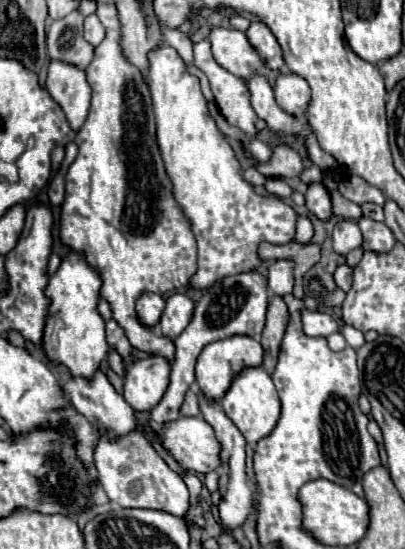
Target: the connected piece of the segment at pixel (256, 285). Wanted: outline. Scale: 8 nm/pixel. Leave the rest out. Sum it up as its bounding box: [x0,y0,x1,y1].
[150,272,268,426]

